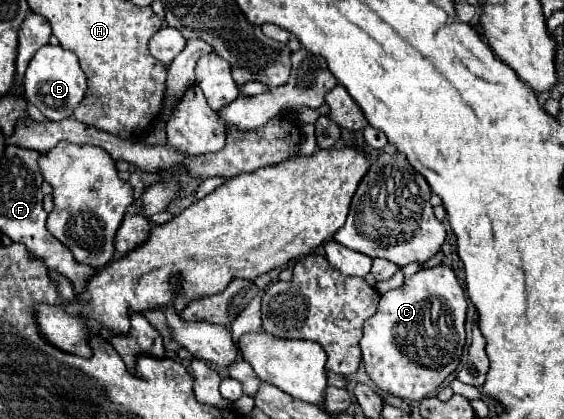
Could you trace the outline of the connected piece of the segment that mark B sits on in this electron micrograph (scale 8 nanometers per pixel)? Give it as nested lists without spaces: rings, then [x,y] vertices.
[[[44,45],[38,49],[38,53],[32,57],[28,69],[26,69],[26,79],[24,79],[24,91],[26,99],[34,103],[44,117],[52,121],[60,121],[70,117],[78,107],[78,103],[84,99],[86,93],[86,75],[80,69],[78,57],[60,45]]]

